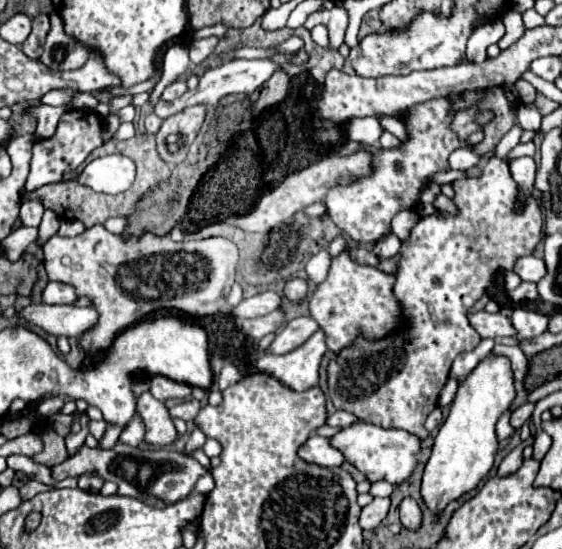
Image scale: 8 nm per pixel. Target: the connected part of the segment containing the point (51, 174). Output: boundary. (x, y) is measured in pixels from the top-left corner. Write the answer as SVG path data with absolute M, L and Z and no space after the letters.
M69 110L61 116L57 130L51 138L37 140L33 144L33 158L31 158L31 172L25 182L27 190L35 190L37 186L51 184L51 182L69 182L77 180L77 166L87 158L91 150L103 144L103 118L95 112L83 110Z

